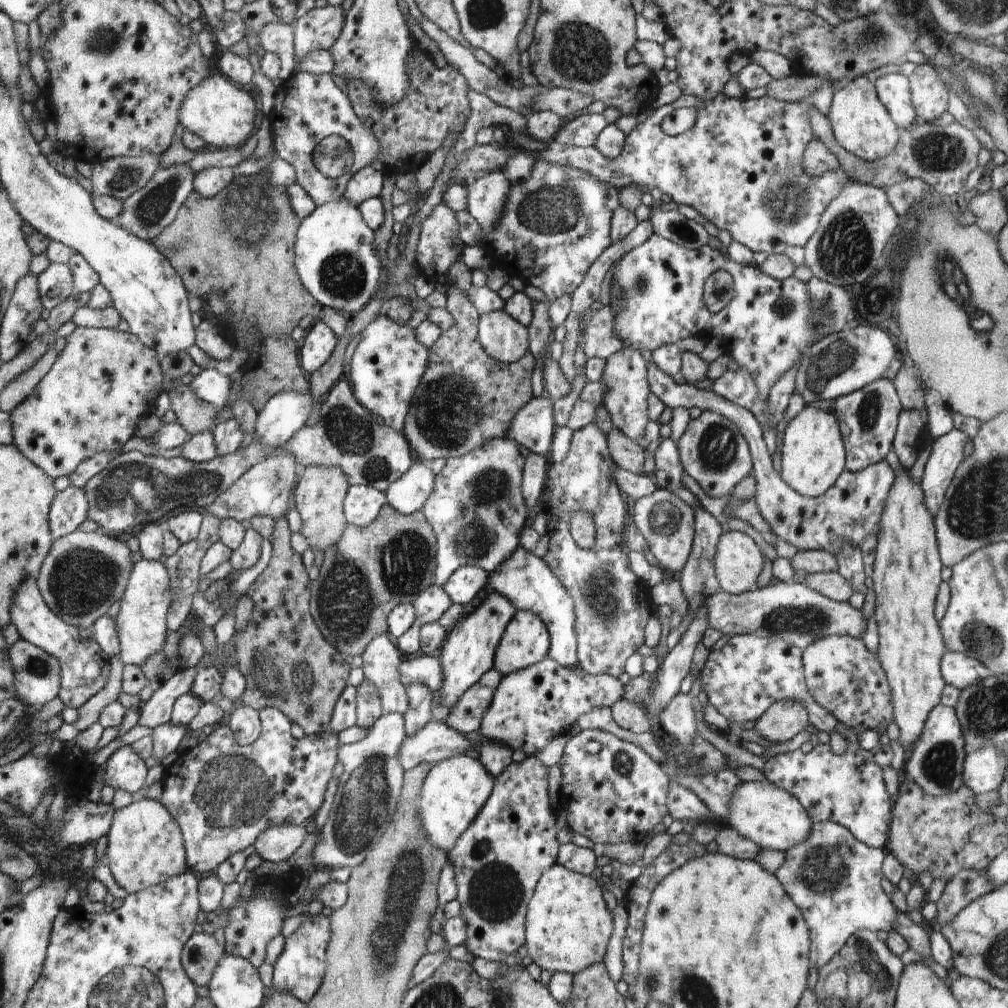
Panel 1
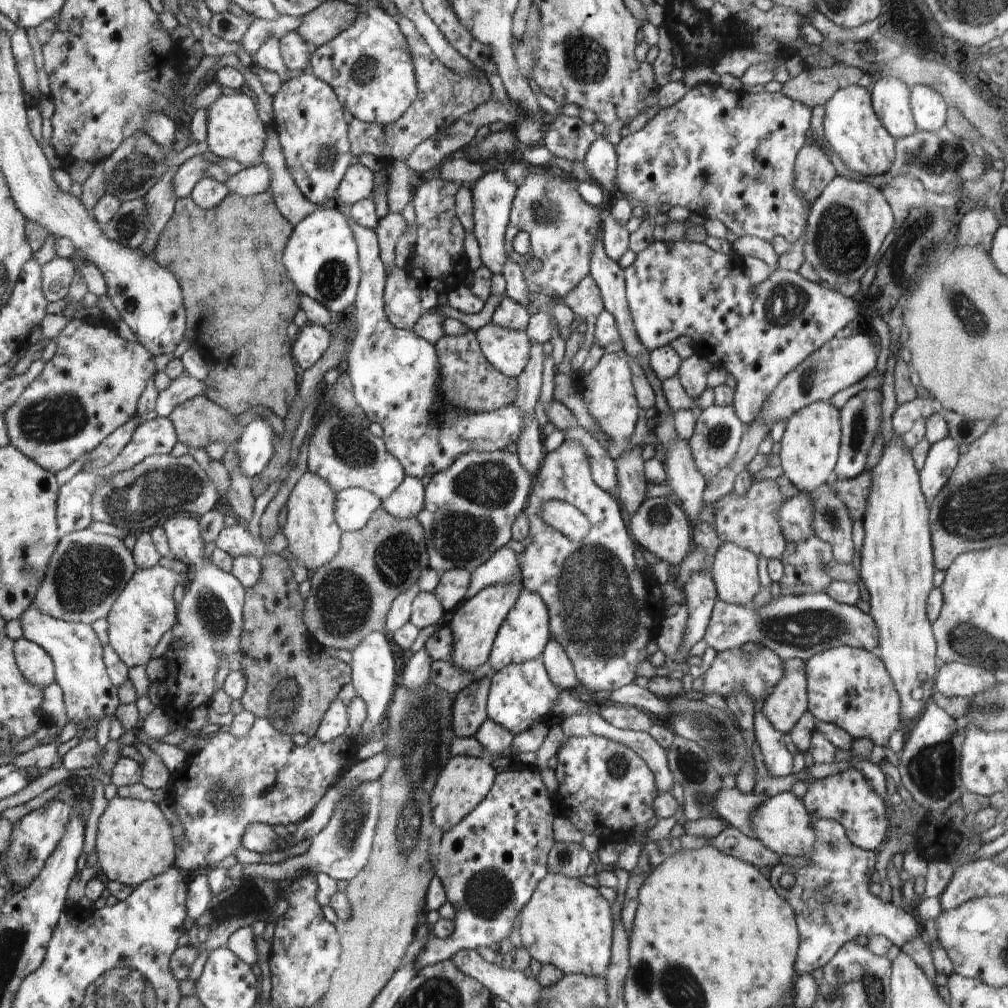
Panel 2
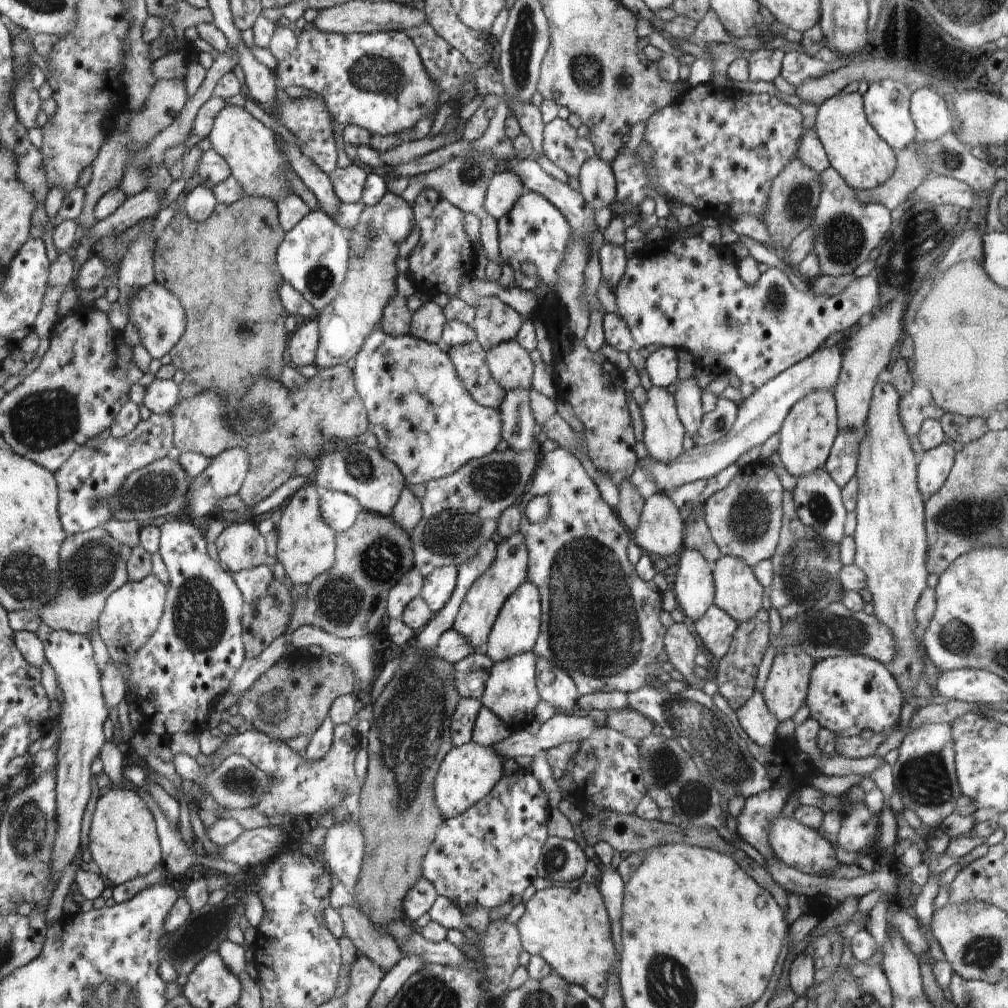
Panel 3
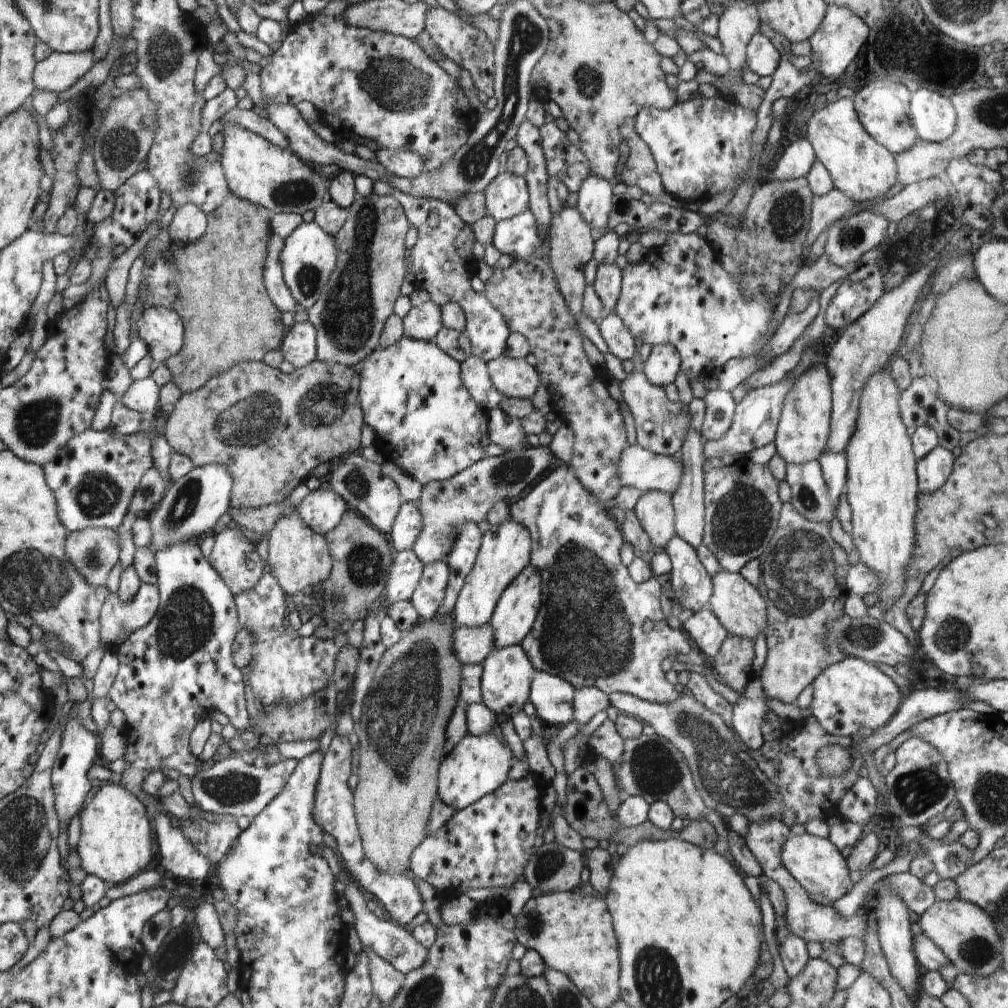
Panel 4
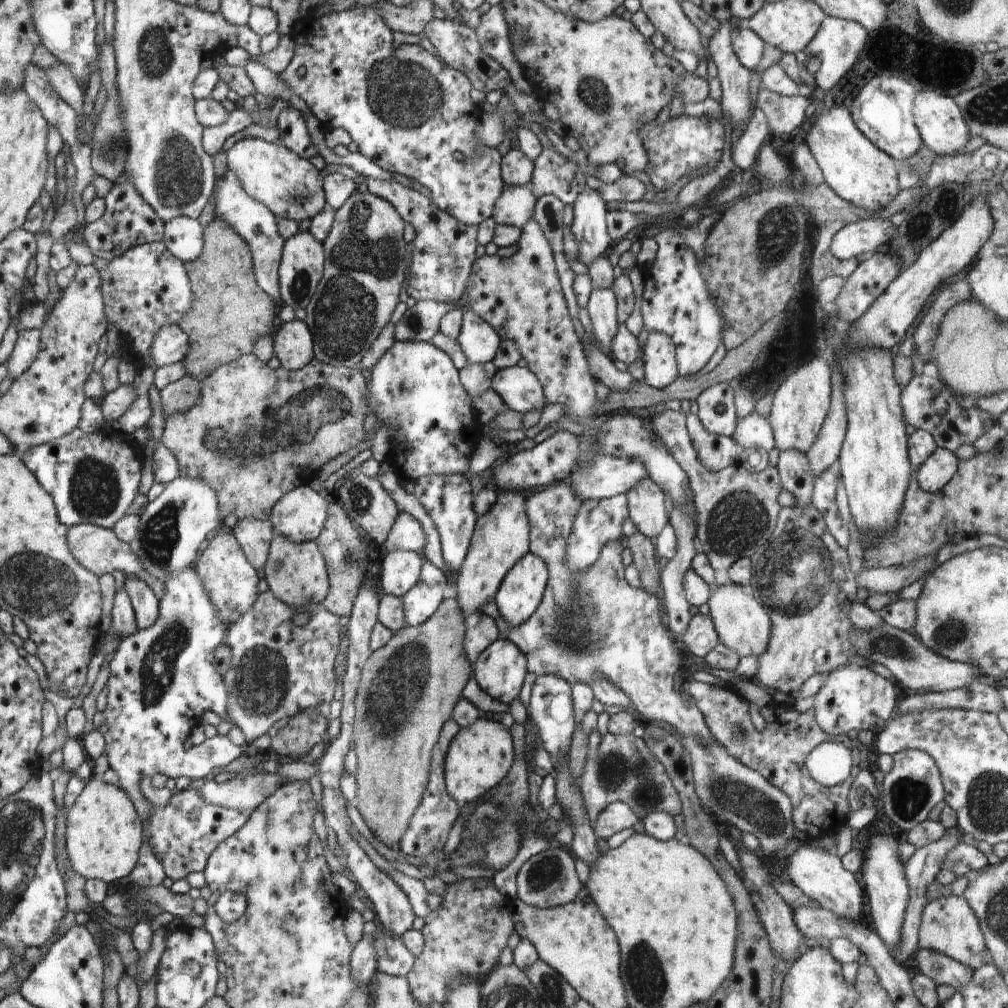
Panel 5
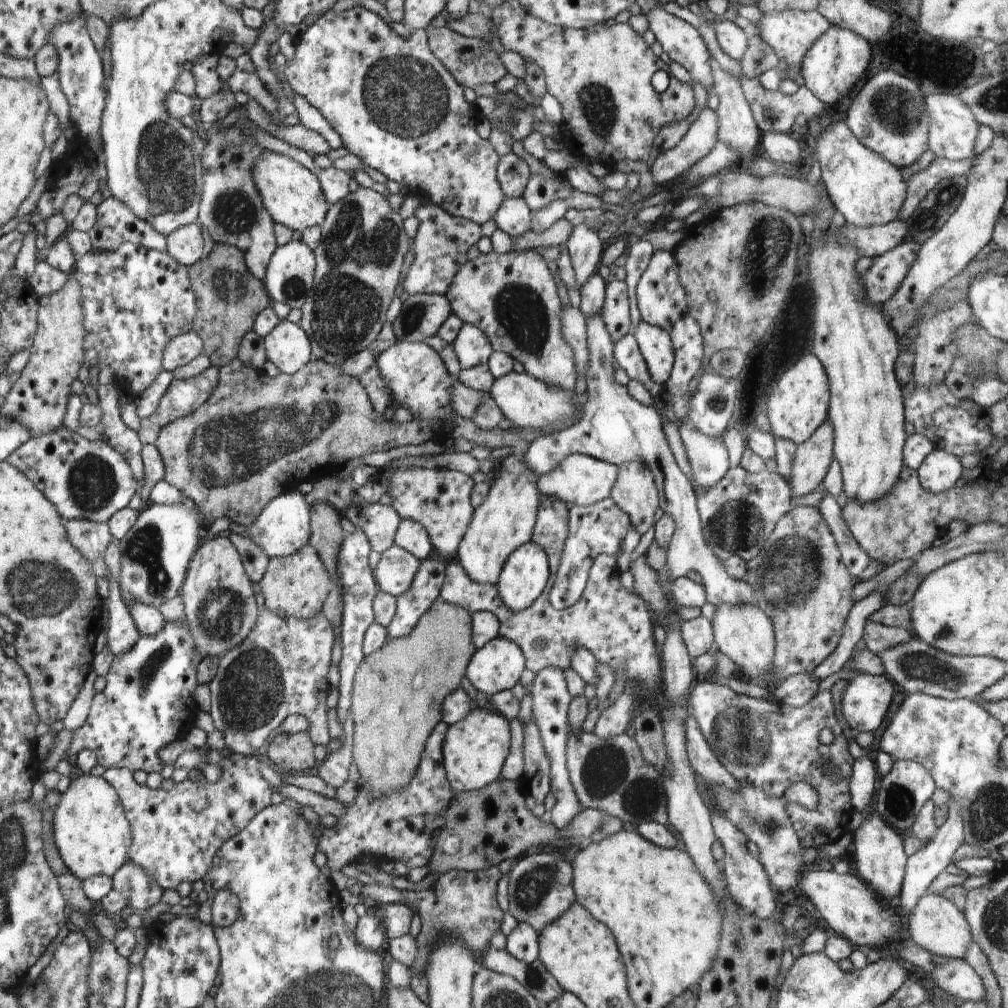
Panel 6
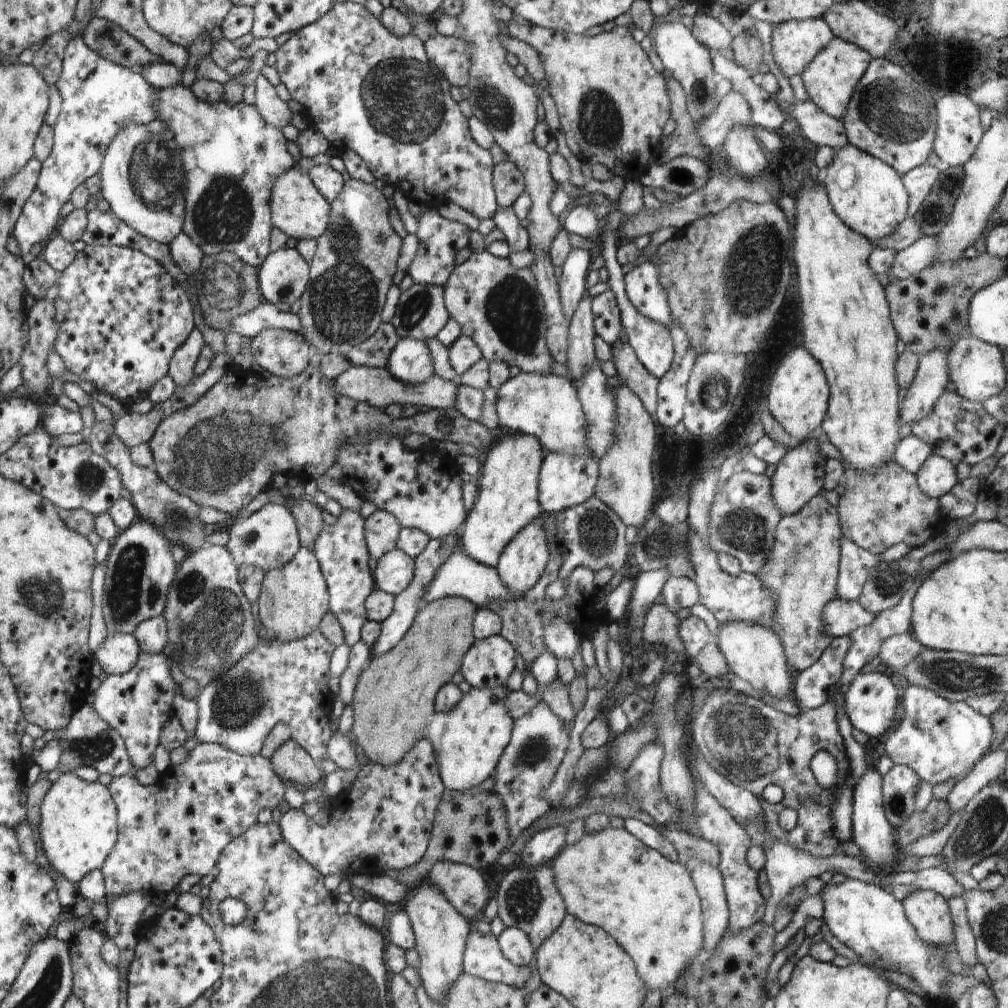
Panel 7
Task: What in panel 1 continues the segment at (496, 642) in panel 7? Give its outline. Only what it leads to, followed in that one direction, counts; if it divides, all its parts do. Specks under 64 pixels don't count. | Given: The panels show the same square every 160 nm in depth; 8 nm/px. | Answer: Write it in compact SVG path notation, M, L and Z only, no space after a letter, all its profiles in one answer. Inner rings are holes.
M549 656L544 657L541 661L530 665L528 668L504 675L494 696L492 697L490 706L484 713L478 736L484 740L491 740L501 745L506 745L514 750L522 750L528 757L533 756L536 750L540 750L542 746L546 746L553 738L559 736L558 732L564 728L572 728L576 718L580 714L590 712L592 708L600 708L601 706L609 706L616 704L625 694L625 688L617 678L610 675L589 675L581 673L578 668L566 668L557 663Z

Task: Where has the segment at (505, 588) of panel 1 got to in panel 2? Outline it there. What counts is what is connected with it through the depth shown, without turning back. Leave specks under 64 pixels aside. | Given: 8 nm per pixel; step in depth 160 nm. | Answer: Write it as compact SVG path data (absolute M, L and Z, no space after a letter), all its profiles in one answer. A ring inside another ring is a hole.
M507 545L498 549L492 558L471 572L472 576L465 594L466 598L472 598L486 586L498 583L506 584L514 579L521 579L521 566L517 556L518 554ZM550 640L540 658L558 689L571 691L579 683L569 655L557 641Z

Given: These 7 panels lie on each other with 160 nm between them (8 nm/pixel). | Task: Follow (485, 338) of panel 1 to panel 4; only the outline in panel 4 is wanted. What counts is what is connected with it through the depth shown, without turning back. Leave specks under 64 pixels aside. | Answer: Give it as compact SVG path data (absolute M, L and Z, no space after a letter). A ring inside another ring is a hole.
M502 354L488 363L488 369L502 396L532 399L536 394L541 378L525 359L509 359Z

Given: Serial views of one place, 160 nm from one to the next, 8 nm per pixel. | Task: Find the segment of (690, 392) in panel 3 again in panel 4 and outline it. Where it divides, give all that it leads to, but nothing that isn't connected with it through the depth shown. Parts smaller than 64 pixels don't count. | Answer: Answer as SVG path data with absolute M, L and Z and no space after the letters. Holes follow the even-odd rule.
M689 424L680 449L684 473L682 473L679 487L673 492L673 506L676 508L676 534L682 540L690 543L690 546L693 546L696 550L703 544L703 530L705 527L703 471L704 466L709 463L703 451L704 442L702 442L701 438L700 431L693 429Z

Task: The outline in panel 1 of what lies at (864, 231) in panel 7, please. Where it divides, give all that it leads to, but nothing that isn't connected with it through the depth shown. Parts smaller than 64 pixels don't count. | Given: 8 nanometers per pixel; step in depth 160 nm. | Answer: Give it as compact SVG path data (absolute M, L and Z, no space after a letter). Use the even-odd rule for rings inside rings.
M867 75L858 77L847 84L842 84L840 88L838 87L834 90L831 105L826 115L831 122L833 135L838 141L838 144L840 144L844 150L855 154L862 160L877 161L878 159L884 158L888 156L892 150L894 150L896 144L898 144L900 128L888 114L886 108L882 106L882 102L880 102L875 89L875 84L867 79Z

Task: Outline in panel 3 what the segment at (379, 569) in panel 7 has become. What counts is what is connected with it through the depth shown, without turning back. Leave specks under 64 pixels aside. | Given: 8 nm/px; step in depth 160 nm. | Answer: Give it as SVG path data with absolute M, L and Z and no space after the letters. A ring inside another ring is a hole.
M412 568L394 588L390 589L387 614L390 619L400 619L402 613L409 606L409 602L421 596L421 589L424 588L425 578L416 568Z

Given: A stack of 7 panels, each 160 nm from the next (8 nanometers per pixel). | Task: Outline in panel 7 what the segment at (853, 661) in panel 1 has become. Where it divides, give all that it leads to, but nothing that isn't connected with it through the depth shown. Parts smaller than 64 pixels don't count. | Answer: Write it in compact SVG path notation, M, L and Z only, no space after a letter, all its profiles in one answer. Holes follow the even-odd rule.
M886 671L858 673L852 679L849 688L843 691L843 708L851 725L862 730L864 734L868 734L870 738L882 736L896 718L894 714L896 714L896 706L898 706L899 685L898 681L888 676Z

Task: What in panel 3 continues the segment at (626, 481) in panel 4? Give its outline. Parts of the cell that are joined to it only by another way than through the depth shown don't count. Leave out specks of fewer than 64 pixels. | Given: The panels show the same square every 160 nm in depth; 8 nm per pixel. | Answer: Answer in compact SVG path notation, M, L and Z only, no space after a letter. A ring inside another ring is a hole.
M836 346L818 349L809 357L793 364L772 380L765 382L754 394L746 397L738 409L733 428L729 430L728 436L724 440L714 441L709 445L694 444L692 448L668 462L659 461L651 455L647 455L637 462L637 466L647 471L660 492L666 495L674 493L686 483L716 477L721 470L734 464L744 452L748 452L753 446L762 446L772 434L779 432L790 409L809 392L835 389L843 364L844 355Z

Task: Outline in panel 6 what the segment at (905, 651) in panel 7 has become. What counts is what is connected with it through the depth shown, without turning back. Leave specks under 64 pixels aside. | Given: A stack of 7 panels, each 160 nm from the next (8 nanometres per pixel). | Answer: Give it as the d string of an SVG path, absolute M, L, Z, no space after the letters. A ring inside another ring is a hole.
M867 620L863 638L868 650L879 655L890 647L907 643L912 637L908 630L902 627L889 627L876 621Z

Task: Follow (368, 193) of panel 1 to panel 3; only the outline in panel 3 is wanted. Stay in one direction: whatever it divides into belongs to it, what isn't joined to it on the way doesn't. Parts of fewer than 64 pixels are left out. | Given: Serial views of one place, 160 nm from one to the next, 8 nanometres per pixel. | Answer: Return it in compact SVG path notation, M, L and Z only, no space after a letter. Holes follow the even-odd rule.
M354 162L345 168L336 168L328 178L332 183L337 199L342 203L360 203L364 190L364 180L368 176L367 168L360 168Z

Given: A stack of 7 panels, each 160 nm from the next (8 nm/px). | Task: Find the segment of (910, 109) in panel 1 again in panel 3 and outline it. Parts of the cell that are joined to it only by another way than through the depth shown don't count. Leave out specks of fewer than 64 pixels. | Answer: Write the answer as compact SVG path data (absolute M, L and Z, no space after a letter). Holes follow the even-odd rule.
M882 79L871 83L863 94L864 110L869 123L874 127L878 136L888 143L896 153L914 144L919 139L917 128L909 111L910 90L902 81Z

